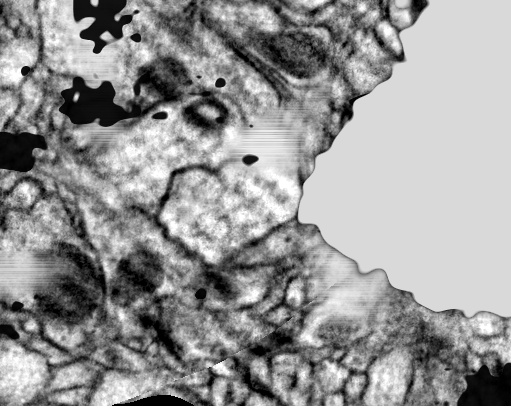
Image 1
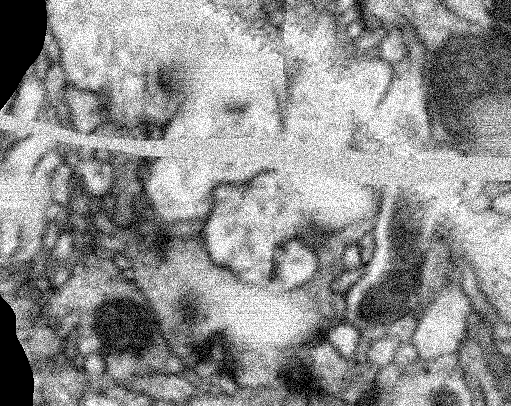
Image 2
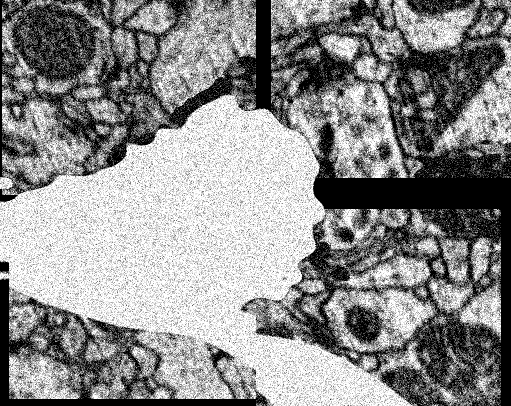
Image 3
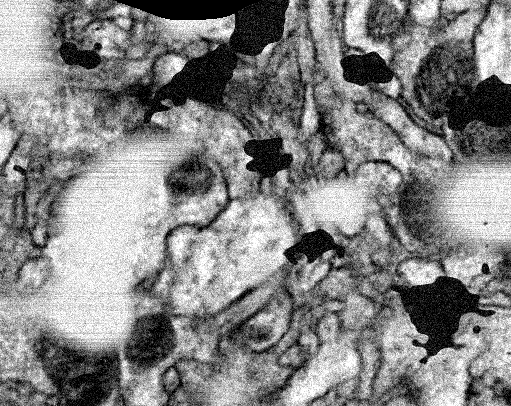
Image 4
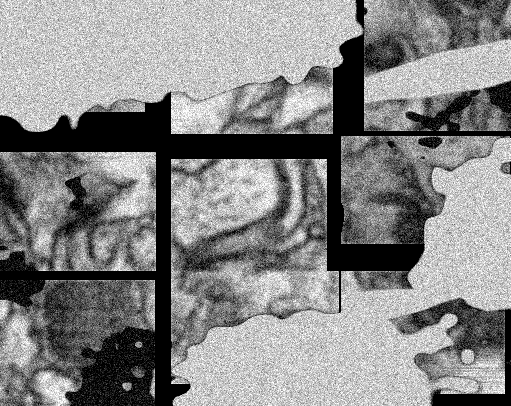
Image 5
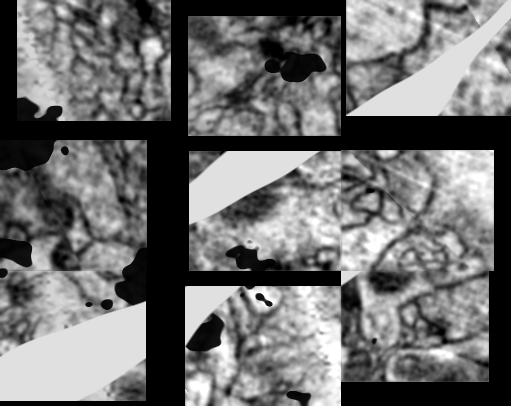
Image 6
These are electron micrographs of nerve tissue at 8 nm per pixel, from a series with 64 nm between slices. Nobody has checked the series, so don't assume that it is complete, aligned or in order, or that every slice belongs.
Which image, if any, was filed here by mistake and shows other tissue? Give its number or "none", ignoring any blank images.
3

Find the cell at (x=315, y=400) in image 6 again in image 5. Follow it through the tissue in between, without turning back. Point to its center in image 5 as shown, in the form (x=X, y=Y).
(x=241, y=297)

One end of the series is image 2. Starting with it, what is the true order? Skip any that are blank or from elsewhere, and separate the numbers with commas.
2, 1, 5, 4, 6

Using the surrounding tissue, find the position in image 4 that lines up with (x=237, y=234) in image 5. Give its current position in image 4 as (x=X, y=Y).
(x=263, y=287)

